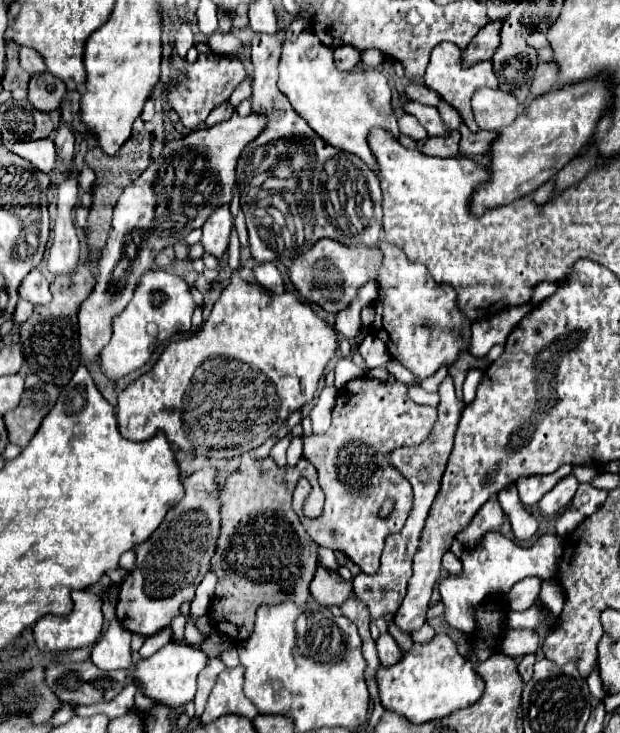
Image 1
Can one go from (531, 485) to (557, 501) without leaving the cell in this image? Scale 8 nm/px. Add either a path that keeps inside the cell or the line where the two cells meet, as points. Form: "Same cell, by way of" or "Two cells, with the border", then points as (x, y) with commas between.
Two cells, with the border (535, 507), (562, 478), (572, 473)

